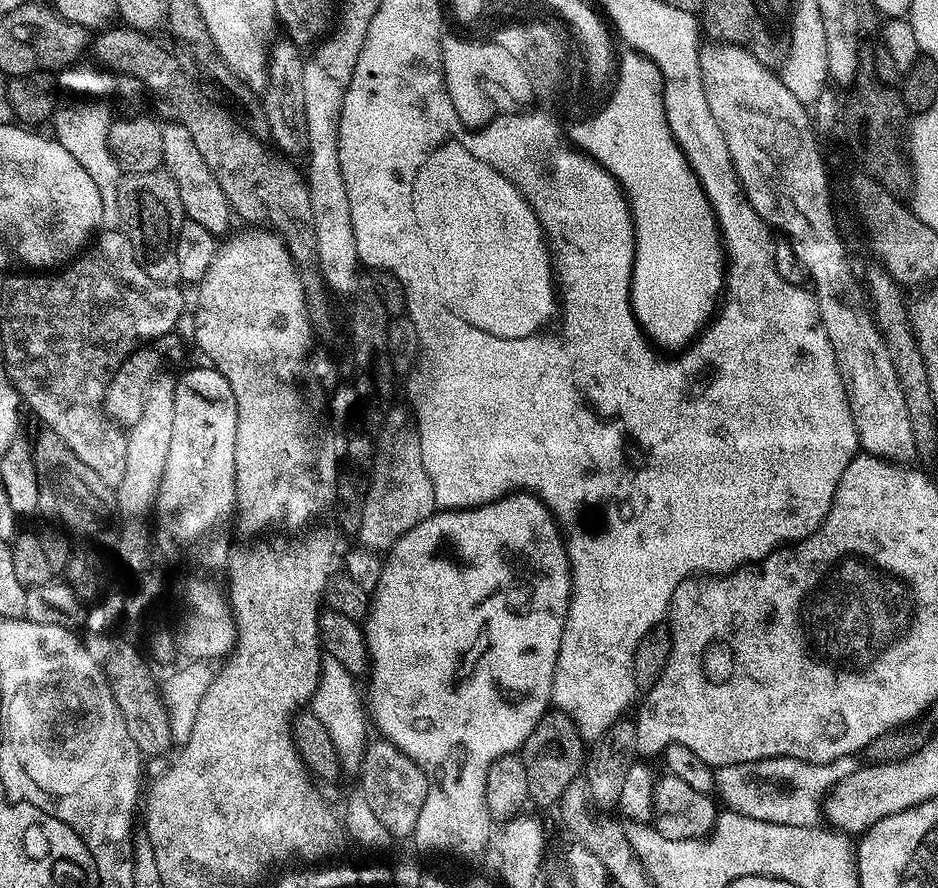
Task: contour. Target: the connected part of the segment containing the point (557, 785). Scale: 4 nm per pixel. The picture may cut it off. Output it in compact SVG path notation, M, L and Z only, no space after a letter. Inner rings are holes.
M549 710L538 726L534 726L518 755L526 770L527 799L540 808L548 808L551 804L553 807L559 805L562 794L566 794L566 786L570 786L570 782L583 773L586 741L580 737L578 726L565 712Z

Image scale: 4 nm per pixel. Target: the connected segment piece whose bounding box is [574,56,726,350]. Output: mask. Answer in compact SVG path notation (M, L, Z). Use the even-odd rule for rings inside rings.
M628 56L628 60L624 60L624 80L620 80L618 90L612 96L614 98L612 108L607 108L603 116L591 120L589 123L584 124L583 127L576 128L574 135L578 146L588 148L592 152L599 154L613 168L614 174L612 176L624 189L624 194L628 198L628 206L632 210L632 226L636 230L636 243L632 257L632 312L636 316L636 321L640 323L645 336L659 349L662 347L672 348L668 350L683 350L704 331L721 303L724 291L724 277L726 275L726 253L720 234L720 225L717 224L716 215L712 212L712 203L709 202L708 195L706 195L703 186L700 184L700 179L694 174L694 170L684 157L683 150L678 147L676 140L673 139L668 119L660 113L661 78L662 76L656 76L656 68L652 68L652 64L644 64L644 60L636 60L636 56Z

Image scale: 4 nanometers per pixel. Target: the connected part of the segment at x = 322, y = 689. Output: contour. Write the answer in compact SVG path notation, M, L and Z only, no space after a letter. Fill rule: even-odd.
M325 655L320 668L320 684L310 701L310 711L316 715L318 722L322 722L322 726L326 726L334 742L334 750L338 750L340 755L340 765L346 770L359 769L364 761L364 750L370 743L370 716L366 711L365 697L362 692L360 696L360 688L356 684L359 684L357 677L352 676L338 658Z

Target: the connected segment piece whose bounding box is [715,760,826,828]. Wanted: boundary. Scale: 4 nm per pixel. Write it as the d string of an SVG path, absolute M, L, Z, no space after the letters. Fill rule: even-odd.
M760 760L715 769L717 795L721 801L724 799L728 803L725 805L731 811L750 818L758 818L762 822L778 823L782 826L810 828L821 823L826 798L792 800L792 790L788 790L788 780L780 784L778 772L772 772L772 774L758 772L756 766L760 766ZM782 786L784 786L784 790L782 790Z

